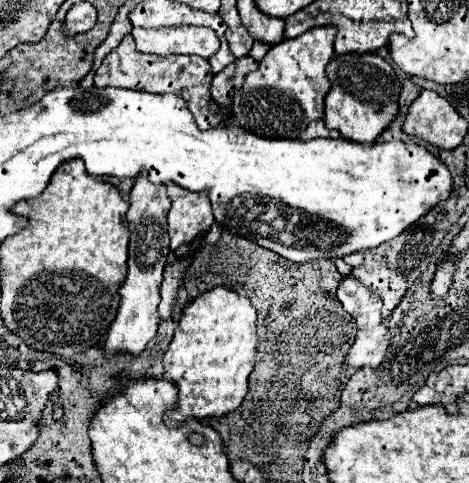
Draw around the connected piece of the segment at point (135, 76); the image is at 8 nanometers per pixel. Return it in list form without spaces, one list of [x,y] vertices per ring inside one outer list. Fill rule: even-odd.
[[[127,34],[121,44],[111,50],[101,68],[95,72],[95,86],[115,86],[115,88],[131,88],[141,92],[153,92],[153,94],[177,94],[185,98],[189,104],[189,110],[199,124],[201,130],[209,130],[213,126],[219,126],[227,110],[219,110],[219,114],[211,114],[207,108],[207,102],[211,100],[211,66],[201,56],[155,56],[155,54],[143,54],[135,48],[135,40],[131,34]]]

